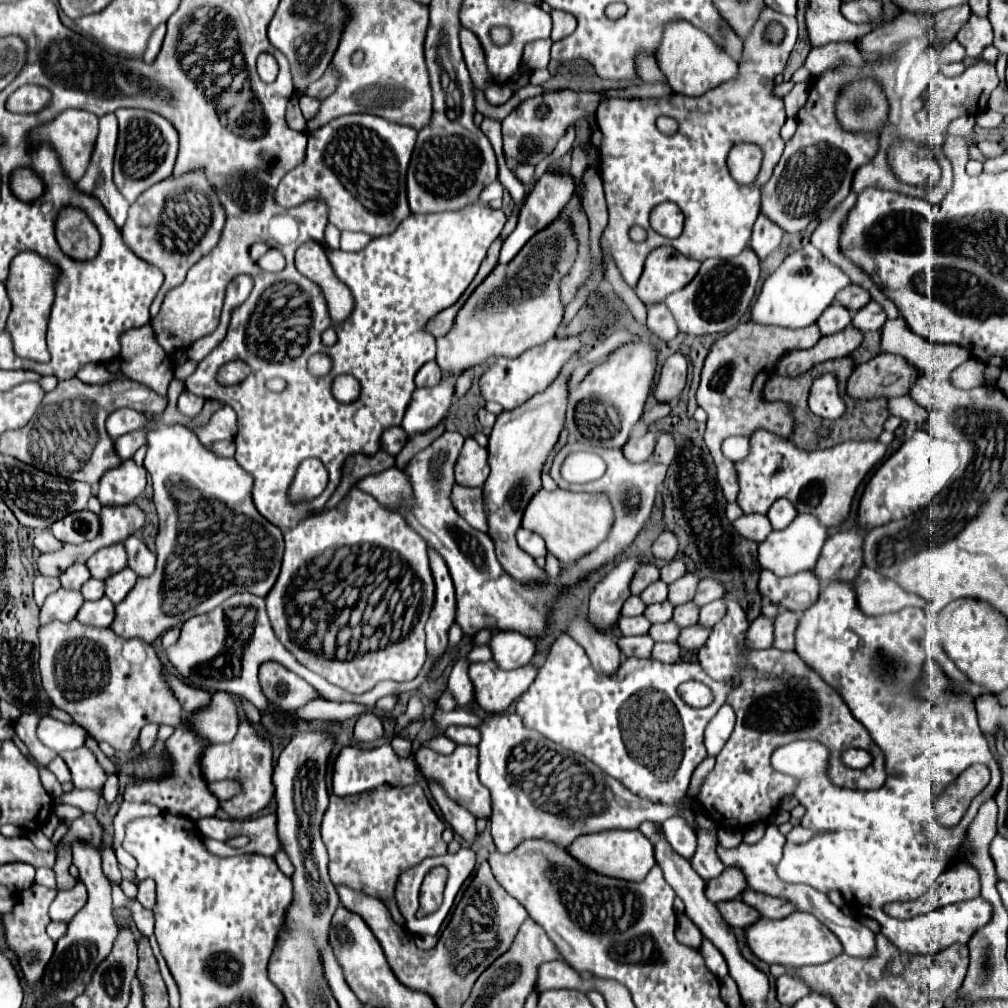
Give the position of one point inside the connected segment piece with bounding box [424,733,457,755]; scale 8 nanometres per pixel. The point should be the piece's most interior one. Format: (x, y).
(439, 743)

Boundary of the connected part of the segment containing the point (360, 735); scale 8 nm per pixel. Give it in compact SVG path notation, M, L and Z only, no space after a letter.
M368 713L368 715L360 715L358 721L356 721L356 727L354 727L354 737L362 743L368 743L368 741L374 741L378 737L382 737L384 729L382 729L382 721Z

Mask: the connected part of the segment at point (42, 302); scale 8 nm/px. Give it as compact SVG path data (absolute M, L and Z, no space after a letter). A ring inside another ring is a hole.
M24 251L16 255L10 263L6 289L12 301L12 311L6 323L6 331L12 339L12 349L18 357L41 363L47 363L51 359L46 349L46 325L50 317L50 307L54 301L54 279L56 279L56 267L36 253Z

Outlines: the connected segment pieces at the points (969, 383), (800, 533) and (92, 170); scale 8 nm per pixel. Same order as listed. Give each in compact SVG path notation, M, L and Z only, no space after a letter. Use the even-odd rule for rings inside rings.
M968 359L952 373L952 383L960 389L974 389L974 387L986 383L984 371L986 371L984 363L978 363L976 359Z
M798 515L786 529L782 531L772 531L768 535L768 539L764 539L758 545L758 563L762 569L772 571L774 575L786 577L786 575L794 575L800 571L812 571L812 567L816 565L822 545L828 537L828 531L818 523L816 517L812 515Z
M102 115L100 117L100 133L96 141L96 149L92 155L92 163L86 171L86 175L78 181L76 189L96 197L106 213L112 217L116 227L122 227L126 221L126 213L130 203L122 197L122 193L116 189L112 181L112 161L118 140L118 121L116 115Z

